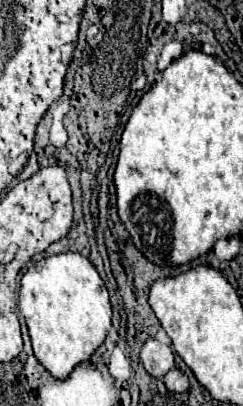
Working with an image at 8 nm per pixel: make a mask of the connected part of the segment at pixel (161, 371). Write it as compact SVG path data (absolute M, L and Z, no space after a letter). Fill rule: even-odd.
M149 337L141 349L141 363L145 371L155 379L163 379L175 367L173 351L153 337Z

